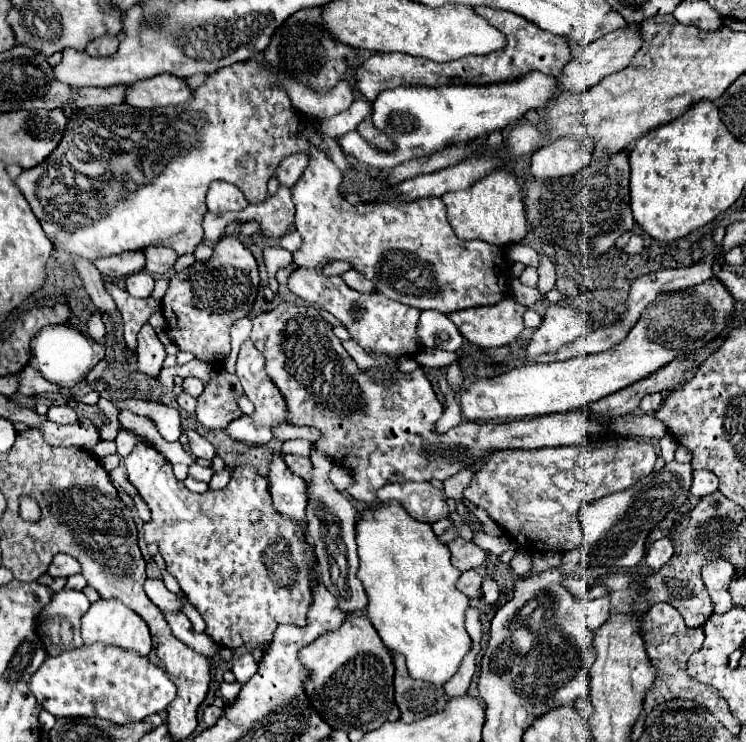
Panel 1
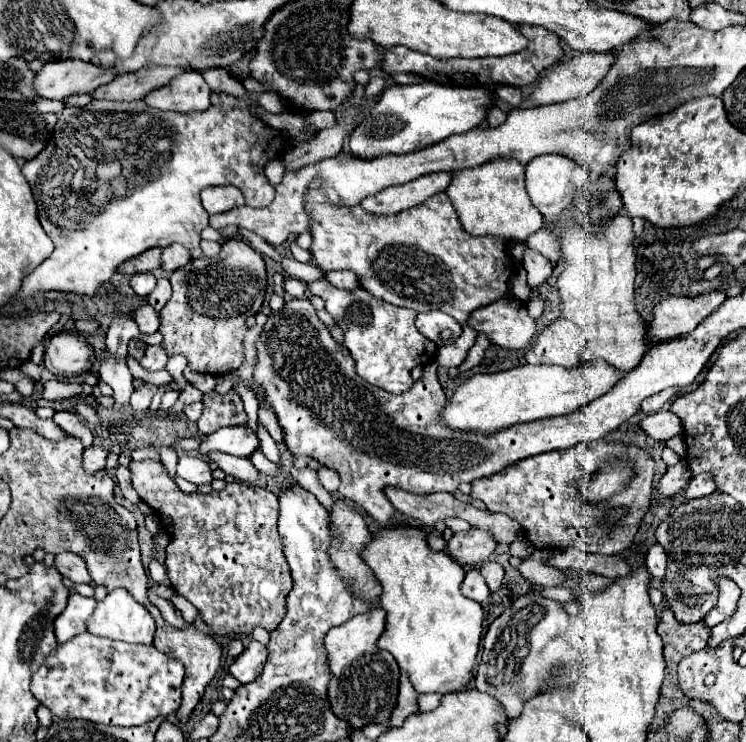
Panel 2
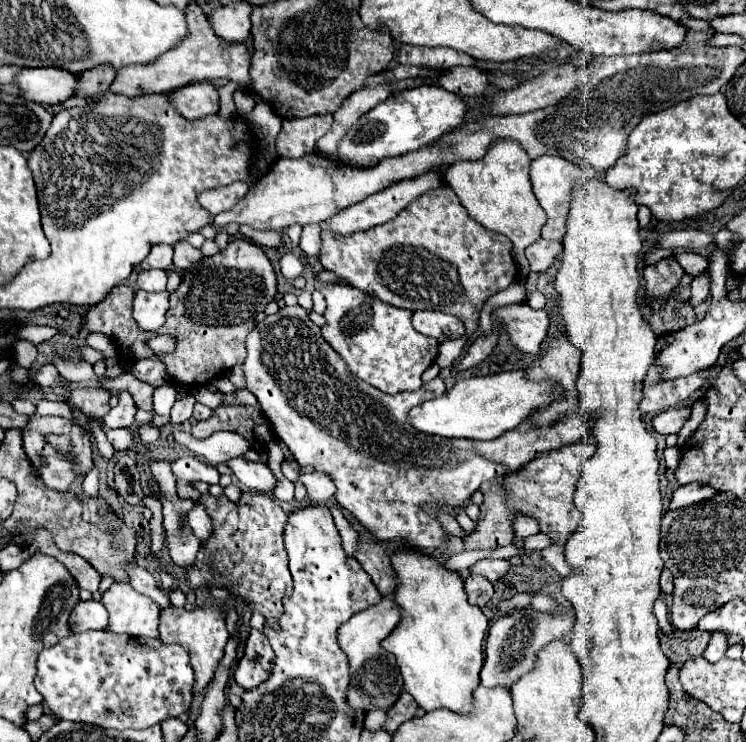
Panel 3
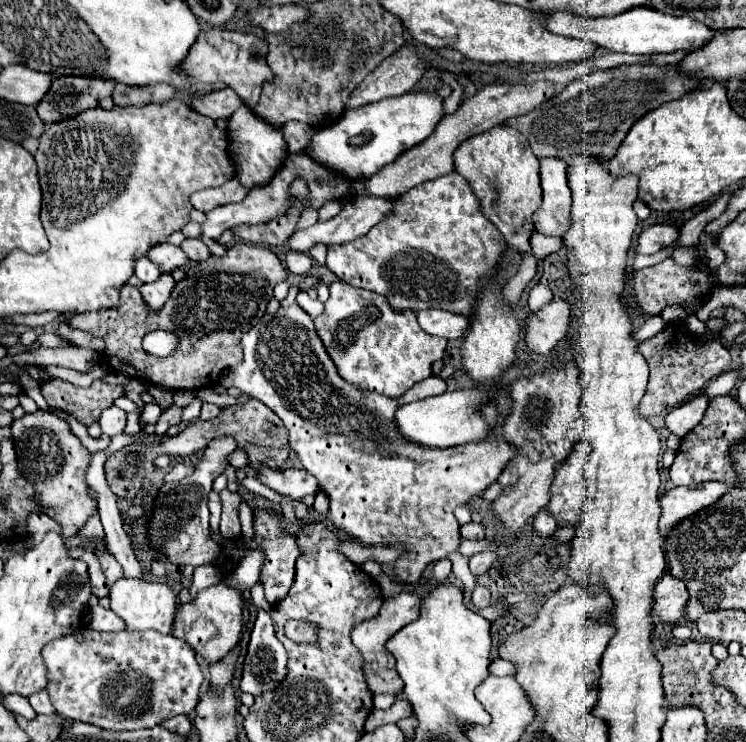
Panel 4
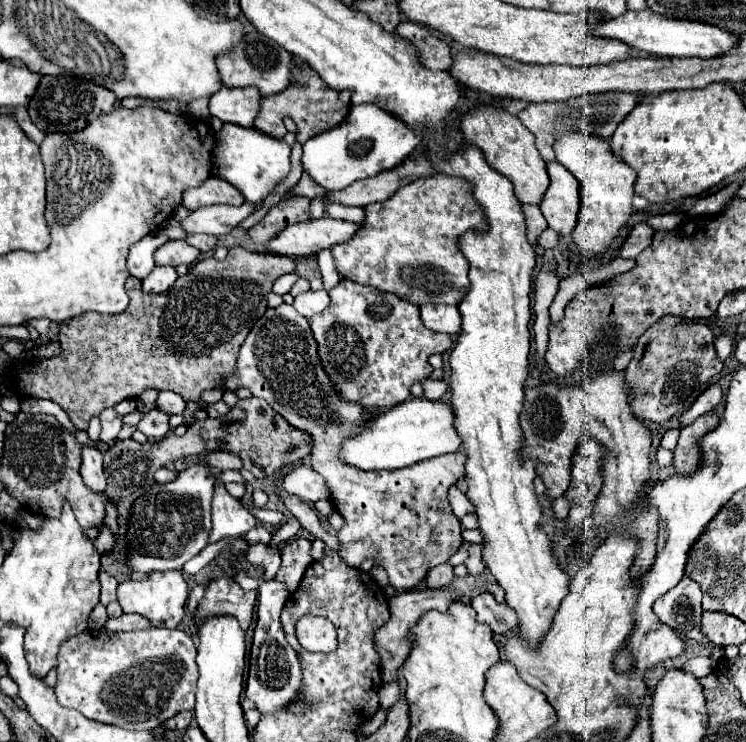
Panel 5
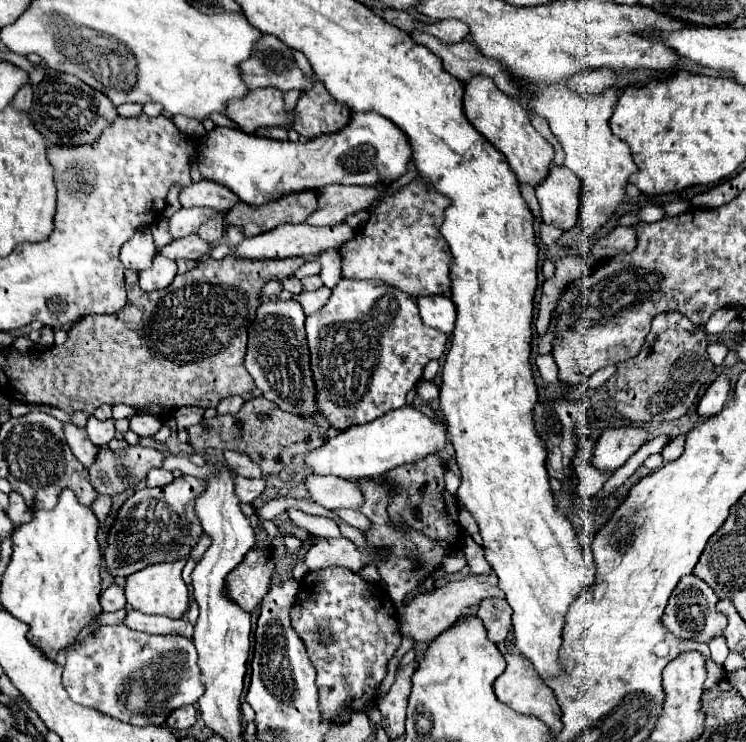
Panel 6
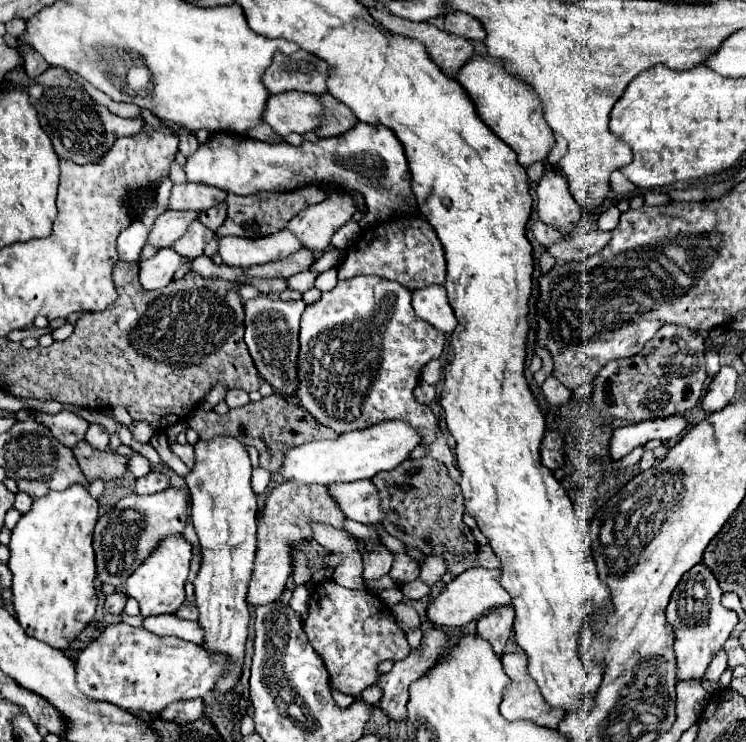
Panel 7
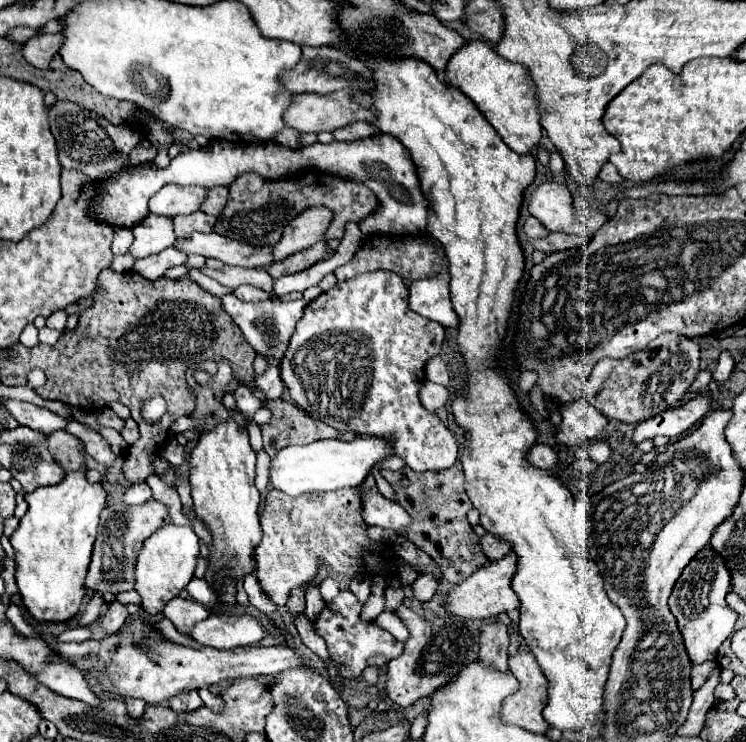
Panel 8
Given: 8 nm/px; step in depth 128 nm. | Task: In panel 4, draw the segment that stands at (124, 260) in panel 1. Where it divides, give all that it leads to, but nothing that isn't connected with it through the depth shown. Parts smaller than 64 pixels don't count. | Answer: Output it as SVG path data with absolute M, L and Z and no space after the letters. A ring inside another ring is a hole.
M168 242L150 248L146 256L148 256L148 260L154 262L162 272L172 272L172 270L176 270L176 268L180 268L182 264L188 262L186 254L184 254L178 246L172 246L172 244L168 244Z

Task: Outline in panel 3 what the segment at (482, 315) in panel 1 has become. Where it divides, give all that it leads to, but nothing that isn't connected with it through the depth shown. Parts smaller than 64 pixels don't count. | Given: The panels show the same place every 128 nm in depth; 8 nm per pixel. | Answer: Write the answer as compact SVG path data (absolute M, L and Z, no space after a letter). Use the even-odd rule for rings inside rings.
M524 302L496 308L492 312L492 320L508 332L512 346L528 354L536 354L540 350L550 324L546 310L532 310Z

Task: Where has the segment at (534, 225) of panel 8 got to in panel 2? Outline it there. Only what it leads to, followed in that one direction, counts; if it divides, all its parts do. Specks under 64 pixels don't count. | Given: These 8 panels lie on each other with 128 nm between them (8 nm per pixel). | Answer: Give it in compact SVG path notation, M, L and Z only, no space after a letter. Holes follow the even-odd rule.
M530 248L524 252L522 264L524 264L526 272L528 272L528 280L526 280L526 282L528 282L530 288L540 286L540 284L546 282L546 280L550 278L550 274L552 274L552 266L548 264L548 260L546 260L544 256L540 256L538 252L530 250Z

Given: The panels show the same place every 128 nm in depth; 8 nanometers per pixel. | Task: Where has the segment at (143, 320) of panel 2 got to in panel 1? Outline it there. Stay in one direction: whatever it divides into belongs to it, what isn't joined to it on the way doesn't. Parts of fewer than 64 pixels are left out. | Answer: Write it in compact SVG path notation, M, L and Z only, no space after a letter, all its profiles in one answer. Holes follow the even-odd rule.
M144 324L142 330L138 332L136 356L138 356L138 370L152 378L158 378L166 352L164 352L164 344L160 342L160 338L156 336L150 324Z

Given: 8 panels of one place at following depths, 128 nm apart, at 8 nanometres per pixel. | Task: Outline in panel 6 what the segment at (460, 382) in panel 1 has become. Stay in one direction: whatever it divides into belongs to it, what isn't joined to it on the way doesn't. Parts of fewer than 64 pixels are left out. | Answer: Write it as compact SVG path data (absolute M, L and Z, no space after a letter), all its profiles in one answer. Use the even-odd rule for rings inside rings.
M416 176L408 186L396 190L394 194L384 196L376 208L370 210L370 220L362 230L356 232L352 240L342 244L338 250L342 256L342 276L356 280L382 280L388 286L396 286L408 296L434 296L450 292L450 268L452 268L452 252L448 242L440 234L440 226L444 220L444 208L450 206L450 200L430 188L430 182Z

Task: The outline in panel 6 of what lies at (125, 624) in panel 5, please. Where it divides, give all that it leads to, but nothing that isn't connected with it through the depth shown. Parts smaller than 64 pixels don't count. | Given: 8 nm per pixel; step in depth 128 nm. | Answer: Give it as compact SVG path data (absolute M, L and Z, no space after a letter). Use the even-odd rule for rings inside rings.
M128 612L124 618L124 624L132 630L140 630L146 634L180 634L186 638L192 638L192 624L184 620L172 620L166 616L148 616L142 612Z

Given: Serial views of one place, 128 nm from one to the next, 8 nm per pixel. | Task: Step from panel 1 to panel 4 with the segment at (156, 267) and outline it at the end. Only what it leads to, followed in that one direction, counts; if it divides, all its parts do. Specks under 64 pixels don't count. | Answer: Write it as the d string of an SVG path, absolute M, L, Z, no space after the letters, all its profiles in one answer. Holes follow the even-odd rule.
M188 238L188 240L184 240L184 242L180 244L180 248L182 248L182 252L186 252L186 256L188 256L192 262L204 262L204 260L208 260L208 256L210 256L210 250L208 250L206 244L204 244L202 240L198 240L198 238Z

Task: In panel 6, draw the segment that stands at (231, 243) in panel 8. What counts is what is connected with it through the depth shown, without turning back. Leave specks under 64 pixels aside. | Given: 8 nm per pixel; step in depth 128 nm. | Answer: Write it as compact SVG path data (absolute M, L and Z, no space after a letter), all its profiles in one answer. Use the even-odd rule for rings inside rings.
M282 224L270 232L264 232L254 238L246 238L232 252L240 258L266 260L266 258L290 258L290 256L316 256L328 248L340 248L350 240L350 226L336 224L334 228L312 228L308 224Z

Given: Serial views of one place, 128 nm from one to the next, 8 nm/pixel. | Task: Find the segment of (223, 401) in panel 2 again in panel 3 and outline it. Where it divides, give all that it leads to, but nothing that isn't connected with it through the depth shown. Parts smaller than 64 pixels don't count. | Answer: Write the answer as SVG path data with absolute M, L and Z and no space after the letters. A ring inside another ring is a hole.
M220 404L208 420L196 422L192 426L194 438L208 438L212 432L230 430L242 434L254 448L264 448L274 434L270 430L270 422L252 406L226 406Z

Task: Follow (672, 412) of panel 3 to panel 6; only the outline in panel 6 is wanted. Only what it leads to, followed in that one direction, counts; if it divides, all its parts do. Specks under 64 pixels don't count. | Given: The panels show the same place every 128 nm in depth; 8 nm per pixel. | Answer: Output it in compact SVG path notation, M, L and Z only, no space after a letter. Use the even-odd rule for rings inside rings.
M720 374L720 376L708 386L708 390L704 392L704 396L700 398L698 408L696 408L698 416L710 418L710 416L718 414L718 412L724 408L726 400L728 400L728 394L730 394L730 380L728 380L726 374Z

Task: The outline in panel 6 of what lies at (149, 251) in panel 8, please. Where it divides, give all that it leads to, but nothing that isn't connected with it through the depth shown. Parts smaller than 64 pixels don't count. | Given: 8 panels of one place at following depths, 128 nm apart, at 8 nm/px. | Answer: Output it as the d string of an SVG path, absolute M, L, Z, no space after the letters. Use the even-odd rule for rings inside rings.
M180 208L170 218L170 234L172 238L184 238L190 234L196 234L198 228L216 214L218 212L212 208Z

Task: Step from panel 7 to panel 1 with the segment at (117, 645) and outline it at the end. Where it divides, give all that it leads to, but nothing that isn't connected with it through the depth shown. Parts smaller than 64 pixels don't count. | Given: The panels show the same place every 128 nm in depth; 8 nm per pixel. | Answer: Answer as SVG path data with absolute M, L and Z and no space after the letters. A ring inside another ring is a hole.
M104 644L82 646L46 658L28 686L38 704L54 716L100 716L114 724L130 724L158 714L176 696L176 686L162 668L134 652Z

